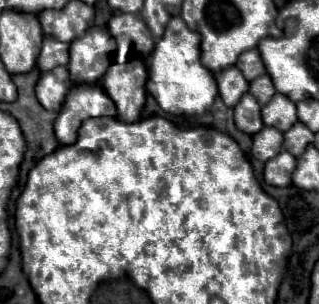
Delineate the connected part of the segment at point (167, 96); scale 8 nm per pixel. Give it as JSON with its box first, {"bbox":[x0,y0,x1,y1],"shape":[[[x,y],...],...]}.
{"bbox":[147,16,217,116],"shape":[[[173,16],[165,28],[165,34],[157,40],[147,90],[159,102],[159,106],[173,116],[203,116],[217,96],[217,82],[211,70],[201,64],[201,36],[187,28],[187,24]]]}

